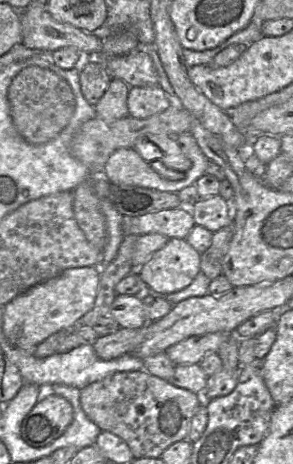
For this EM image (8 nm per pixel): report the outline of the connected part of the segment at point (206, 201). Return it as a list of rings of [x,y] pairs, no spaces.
[[[219,194],[198,198],[189,207],[195,224],[212,233],[232,224],[232,205]]]

